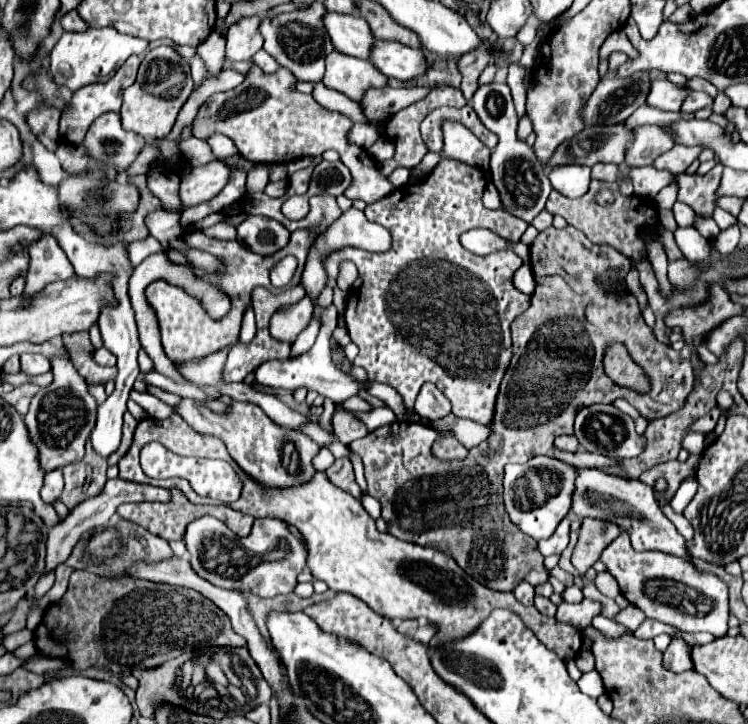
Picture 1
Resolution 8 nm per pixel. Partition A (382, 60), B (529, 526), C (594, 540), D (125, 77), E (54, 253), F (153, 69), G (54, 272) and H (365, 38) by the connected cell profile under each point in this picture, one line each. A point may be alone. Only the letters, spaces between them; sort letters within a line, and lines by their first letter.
A
B
C
D
E G
F
H

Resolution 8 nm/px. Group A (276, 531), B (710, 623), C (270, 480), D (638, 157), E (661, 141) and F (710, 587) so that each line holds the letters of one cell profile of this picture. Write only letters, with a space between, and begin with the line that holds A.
A
B F
C
D E

